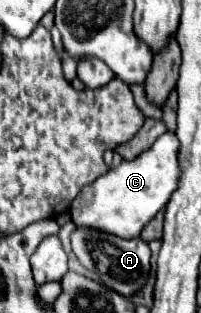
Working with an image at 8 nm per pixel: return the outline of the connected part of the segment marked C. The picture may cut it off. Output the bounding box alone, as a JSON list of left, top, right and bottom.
[70,132,180,238]

